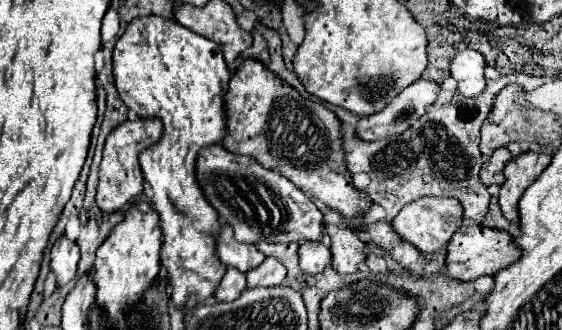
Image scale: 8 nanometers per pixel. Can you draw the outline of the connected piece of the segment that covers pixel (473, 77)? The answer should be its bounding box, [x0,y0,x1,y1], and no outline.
[450,48,486,96]

